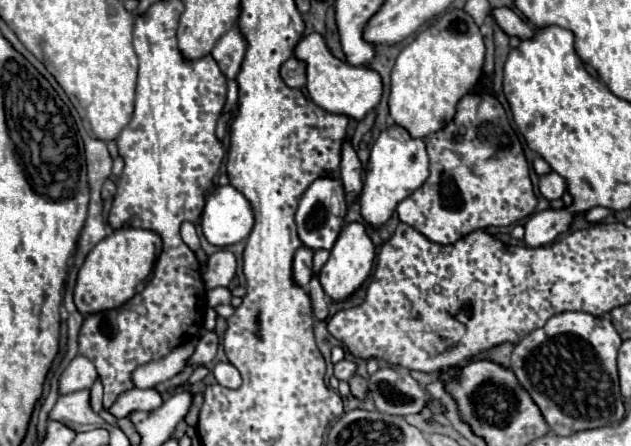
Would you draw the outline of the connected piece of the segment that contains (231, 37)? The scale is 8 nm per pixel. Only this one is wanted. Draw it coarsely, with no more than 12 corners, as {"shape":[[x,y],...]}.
{"shape":[[239,29],[227,31],[211,51],[221,73],[235,79],[245,53]]}

